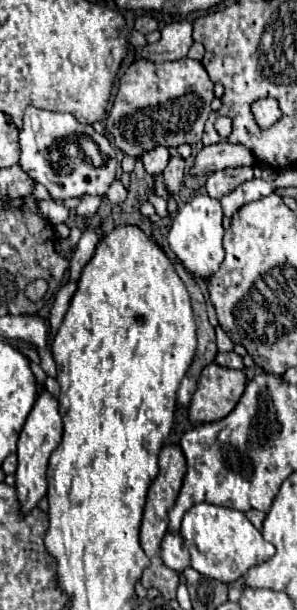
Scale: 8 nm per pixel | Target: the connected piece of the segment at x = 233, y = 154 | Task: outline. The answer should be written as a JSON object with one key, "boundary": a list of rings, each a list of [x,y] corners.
{"boundary":[[[216,143],[196,153],[194,165],[190,167],[190,175],[206,175],[226,167],[242,165],[254,165],[254,155],[246,147],[232,143]]]}

